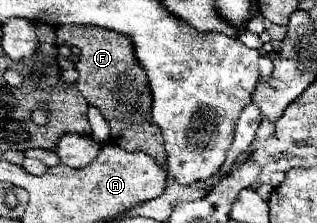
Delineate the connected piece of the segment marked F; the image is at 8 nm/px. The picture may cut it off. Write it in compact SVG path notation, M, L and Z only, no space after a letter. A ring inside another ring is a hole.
M60 25L56 27L56 37L80 49L76 61L80 77L76 83L88 105L96 107L110 125L110 141L126 151L144 151L150 157L154 157L158 165L166 165L162 133L158 131L158 125L154 125L150 119L150 87L144 69L138 65L134 57L132 43L120 33L100 29L94 25Z

